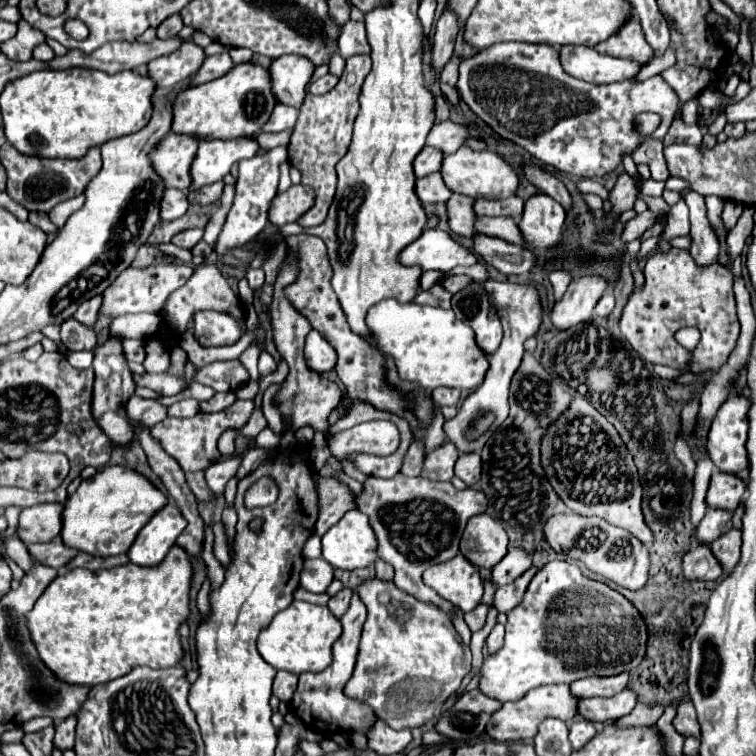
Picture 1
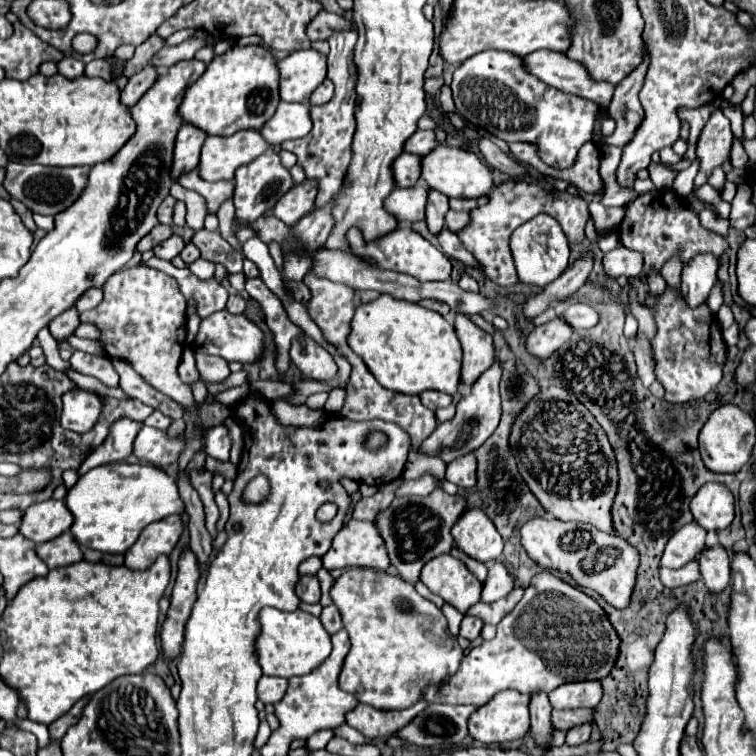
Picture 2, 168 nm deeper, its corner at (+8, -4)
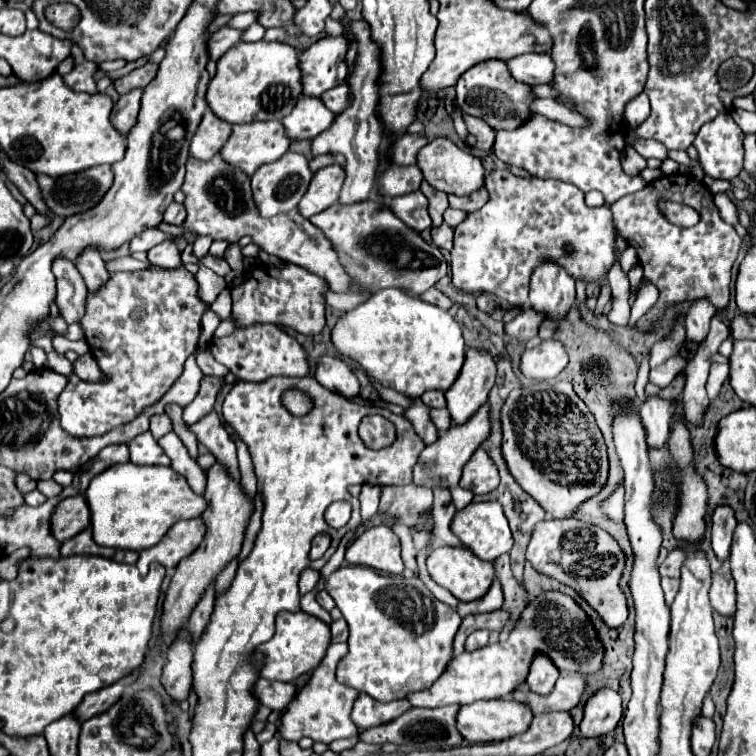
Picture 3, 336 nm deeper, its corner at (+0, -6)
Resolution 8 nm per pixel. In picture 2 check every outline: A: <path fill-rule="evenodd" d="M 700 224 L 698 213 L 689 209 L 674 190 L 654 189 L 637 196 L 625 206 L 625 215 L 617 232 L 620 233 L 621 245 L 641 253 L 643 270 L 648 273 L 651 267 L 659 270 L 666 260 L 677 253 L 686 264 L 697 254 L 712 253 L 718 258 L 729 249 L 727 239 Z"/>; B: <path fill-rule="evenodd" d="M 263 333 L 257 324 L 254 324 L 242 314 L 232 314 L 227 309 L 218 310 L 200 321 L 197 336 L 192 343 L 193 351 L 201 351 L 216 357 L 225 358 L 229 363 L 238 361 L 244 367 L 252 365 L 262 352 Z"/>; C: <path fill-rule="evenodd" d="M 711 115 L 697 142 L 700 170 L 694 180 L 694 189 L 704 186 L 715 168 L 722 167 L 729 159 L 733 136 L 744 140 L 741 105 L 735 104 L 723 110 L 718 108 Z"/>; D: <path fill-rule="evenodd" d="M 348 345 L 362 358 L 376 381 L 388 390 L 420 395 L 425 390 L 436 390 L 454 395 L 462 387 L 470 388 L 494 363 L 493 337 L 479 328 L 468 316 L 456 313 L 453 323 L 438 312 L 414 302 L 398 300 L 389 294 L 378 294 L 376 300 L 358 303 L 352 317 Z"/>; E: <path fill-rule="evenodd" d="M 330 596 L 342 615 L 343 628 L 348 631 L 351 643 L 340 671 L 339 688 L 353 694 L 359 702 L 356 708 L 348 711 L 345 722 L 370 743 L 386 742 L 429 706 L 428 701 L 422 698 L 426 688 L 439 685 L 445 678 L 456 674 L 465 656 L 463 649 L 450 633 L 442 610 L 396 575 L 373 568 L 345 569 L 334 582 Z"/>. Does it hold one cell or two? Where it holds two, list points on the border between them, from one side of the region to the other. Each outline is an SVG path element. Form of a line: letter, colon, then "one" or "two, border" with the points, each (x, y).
A: one
B: one
C: two, border (722, 110), (722, 114), (730, 122), (729, 127), (733, 135)
D: two, border (453, 323), (453, 330), (462, 350), (460, 363), (462, 386)
E: two, border (421, 697), (414, 705), (403, 709), (383, 710), (367, 703), (359, 703)

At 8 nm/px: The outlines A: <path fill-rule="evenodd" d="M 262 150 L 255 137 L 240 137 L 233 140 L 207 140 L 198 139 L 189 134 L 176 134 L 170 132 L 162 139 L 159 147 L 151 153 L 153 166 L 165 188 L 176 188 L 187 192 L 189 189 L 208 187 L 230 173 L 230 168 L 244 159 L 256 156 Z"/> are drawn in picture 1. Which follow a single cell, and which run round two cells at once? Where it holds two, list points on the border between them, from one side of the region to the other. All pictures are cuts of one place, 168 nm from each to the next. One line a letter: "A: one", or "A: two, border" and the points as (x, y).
A: two, border (199, 139), (196, 153), (190, 165), (191, 183), (188, 186), (189, 188)

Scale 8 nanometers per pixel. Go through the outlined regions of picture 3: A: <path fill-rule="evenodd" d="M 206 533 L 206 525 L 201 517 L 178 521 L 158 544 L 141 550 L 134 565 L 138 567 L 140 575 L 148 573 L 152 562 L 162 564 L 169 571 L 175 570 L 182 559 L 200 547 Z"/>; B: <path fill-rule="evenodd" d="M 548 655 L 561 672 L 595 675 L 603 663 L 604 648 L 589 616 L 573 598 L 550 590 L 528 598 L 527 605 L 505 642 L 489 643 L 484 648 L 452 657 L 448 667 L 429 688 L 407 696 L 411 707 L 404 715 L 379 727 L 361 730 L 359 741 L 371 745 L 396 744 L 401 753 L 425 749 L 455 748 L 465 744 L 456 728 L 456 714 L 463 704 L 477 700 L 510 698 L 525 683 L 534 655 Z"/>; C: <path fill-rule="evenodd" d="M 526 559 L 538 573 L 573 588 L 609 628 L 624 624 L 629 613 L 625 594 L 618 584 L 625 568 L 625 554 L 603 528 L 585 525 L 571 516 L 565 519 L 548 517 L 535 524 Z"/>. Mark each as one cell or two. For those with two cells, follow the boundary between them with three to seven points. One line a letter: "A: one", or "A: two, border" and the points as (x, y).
A: one
B: two, border (460, 705), (458, 703), (451, 703), (438, 707), (411, 707)
C: one

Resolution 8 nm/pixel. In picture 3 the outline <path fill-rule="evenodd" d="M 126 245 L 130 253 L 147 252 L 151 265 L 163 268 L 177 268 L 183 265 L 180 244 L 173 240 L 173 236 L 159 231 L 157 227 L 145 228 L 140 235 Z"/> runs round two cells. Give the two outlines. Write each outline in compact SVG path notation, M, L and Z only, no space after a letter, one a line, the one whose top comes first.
M145 228L145 230L136 236L135 239L130 240L126 245L129 248L130 253L132 252L147 252L152 247L156 247L156 244L161 244L163 241L172 240L173 236L168 235L155 228Z
M166 240L156 247L147 250L148 261L151 265L157 265L163 268L177 268L183 265L180 257L181 246L175 240Z

